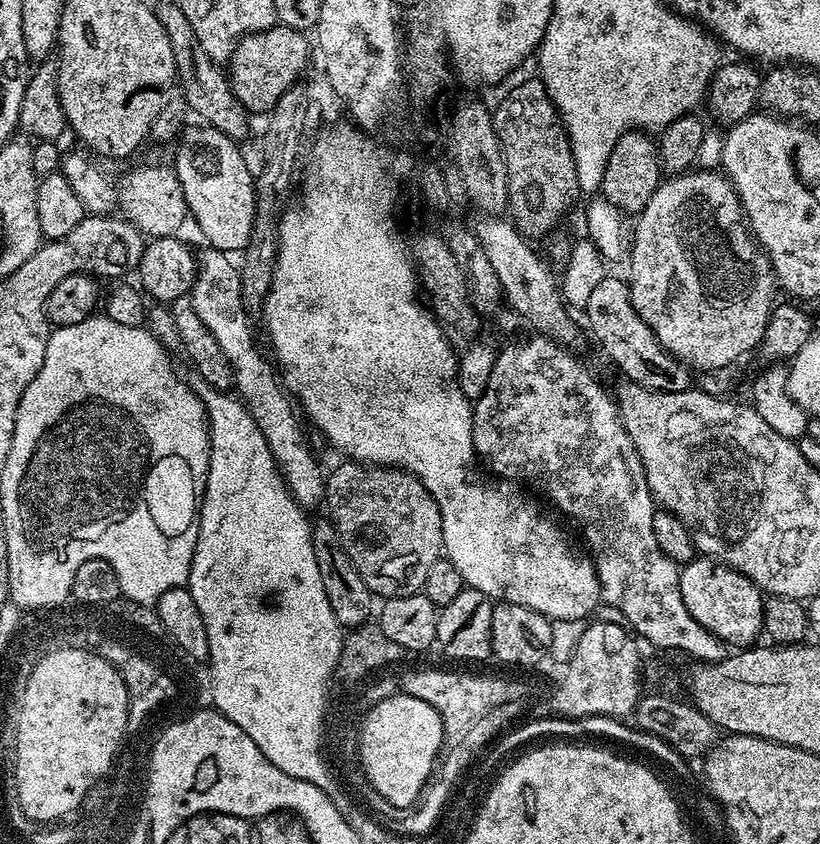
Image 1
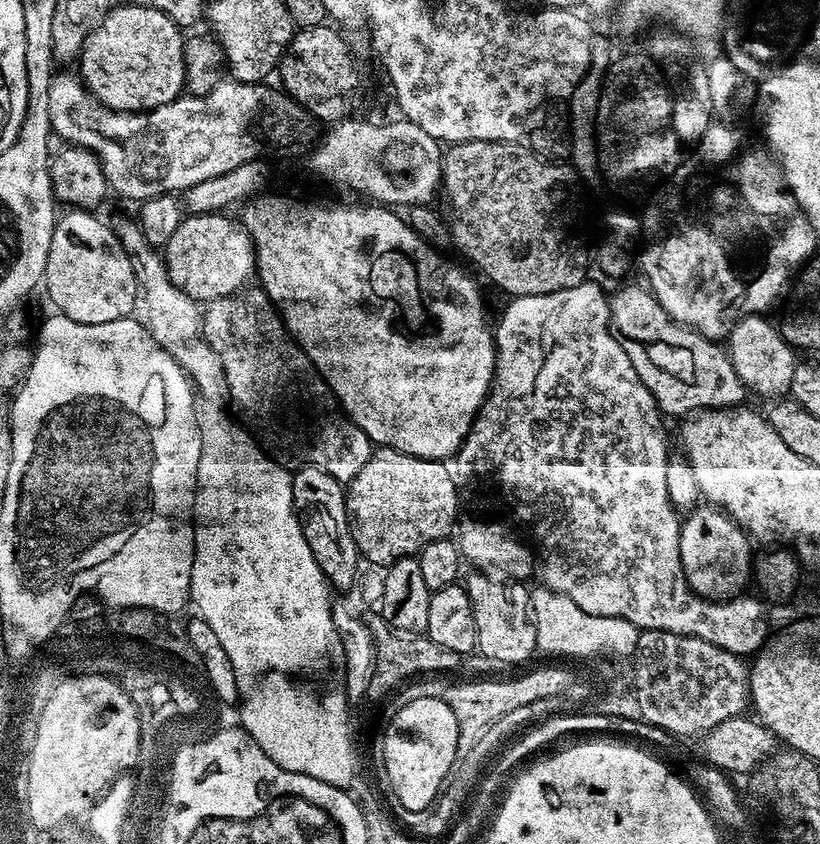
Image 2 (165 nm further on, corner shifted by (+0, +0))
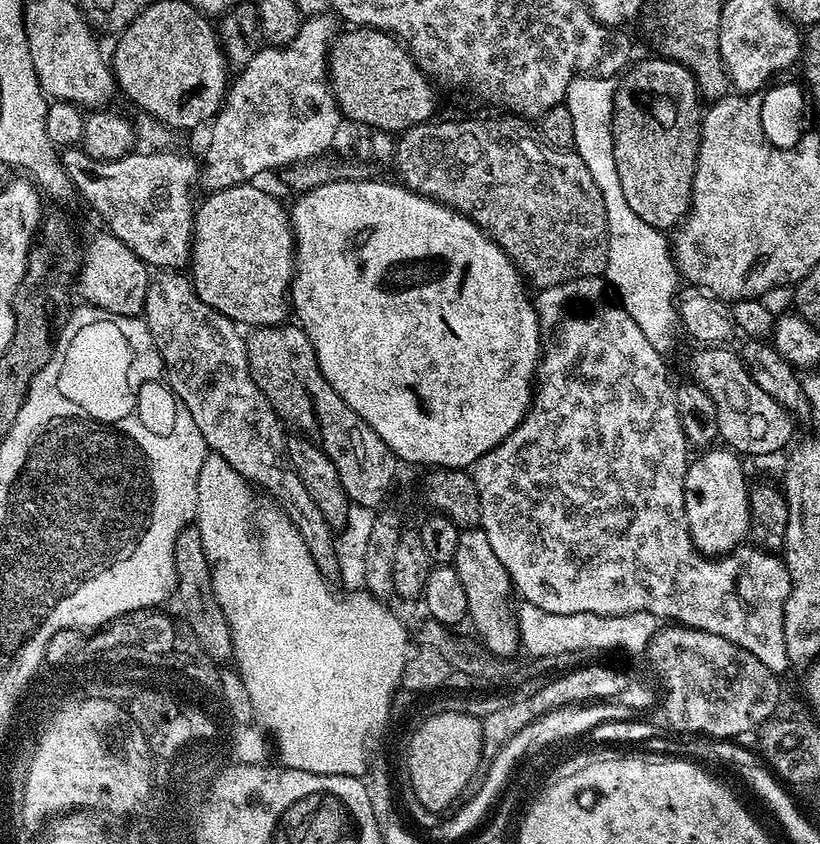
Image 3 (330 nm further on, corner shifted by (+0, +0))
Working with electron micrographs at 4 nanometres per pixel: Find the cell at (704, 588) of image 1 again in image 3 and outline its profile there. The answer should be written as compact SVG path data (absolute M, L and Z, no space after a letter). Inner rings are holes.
M709 446L699 453L700 456L691 461L684 479L684 509L688 515L688 529L696 549L705 556L719 558L741 547L749 539L748 523L750 522L750 506L748 505L748 489L750 480L744 477L745 461L727 446Z

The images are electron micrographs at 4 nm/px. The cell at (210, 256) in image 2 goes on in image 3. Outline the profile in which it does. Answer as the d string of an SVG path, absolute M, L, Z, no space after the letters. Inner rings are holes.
M252 182L230 186L226 190L218 190L217 192L205 195L203 197L205 200L201 204L199 201L198 207L194 212L194 227L192 229L190 279L192 285L196 287L198 298L202 298L202 302L206 302L206 306L218 310L218 314L235 320L237 325L240 326L248 324L247 326L251 326L252 328L270 328L285 323L290 316L290 289L292 286L292 277L296 274L296 237L292 235L292 222L289 209L287 207L283 208L266 189L255 188L256 186Z

